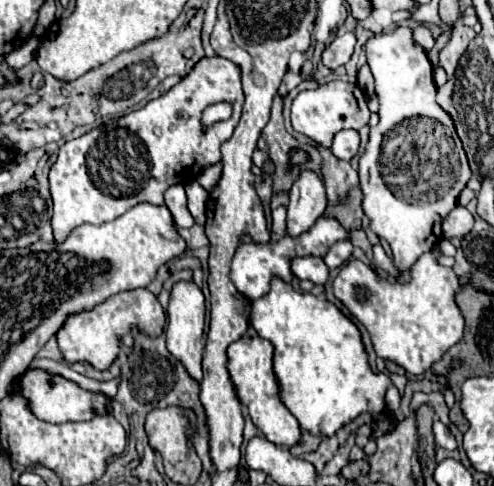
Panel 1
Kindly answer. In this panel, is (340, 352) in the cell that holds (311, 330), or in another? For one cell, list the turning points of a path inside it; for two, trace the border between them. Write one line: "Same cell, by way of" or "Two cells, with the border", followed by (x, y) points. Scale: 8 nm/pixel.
Same cell, by way of (339, 352)

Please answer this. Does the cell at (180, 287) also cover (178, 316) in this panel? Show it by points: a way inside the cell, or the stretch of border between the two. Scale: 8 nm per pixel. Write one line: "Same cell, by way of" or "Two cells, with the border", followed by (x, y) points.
Same cell, by way of (188, 302)

